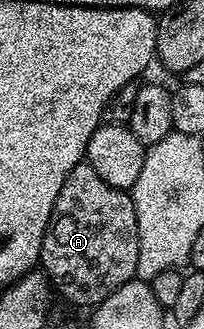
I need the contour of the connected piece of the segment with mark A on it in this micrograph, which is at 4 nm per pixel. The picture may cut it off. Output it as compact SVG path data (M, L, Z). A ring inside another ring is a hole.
M80 164L72 168L64 188L60 188L60 196L56 196L42 241L40 266L53 289L78 306L99 306L120 284L137 275L139 252L133 197L125 190L104 184L91 166Z

